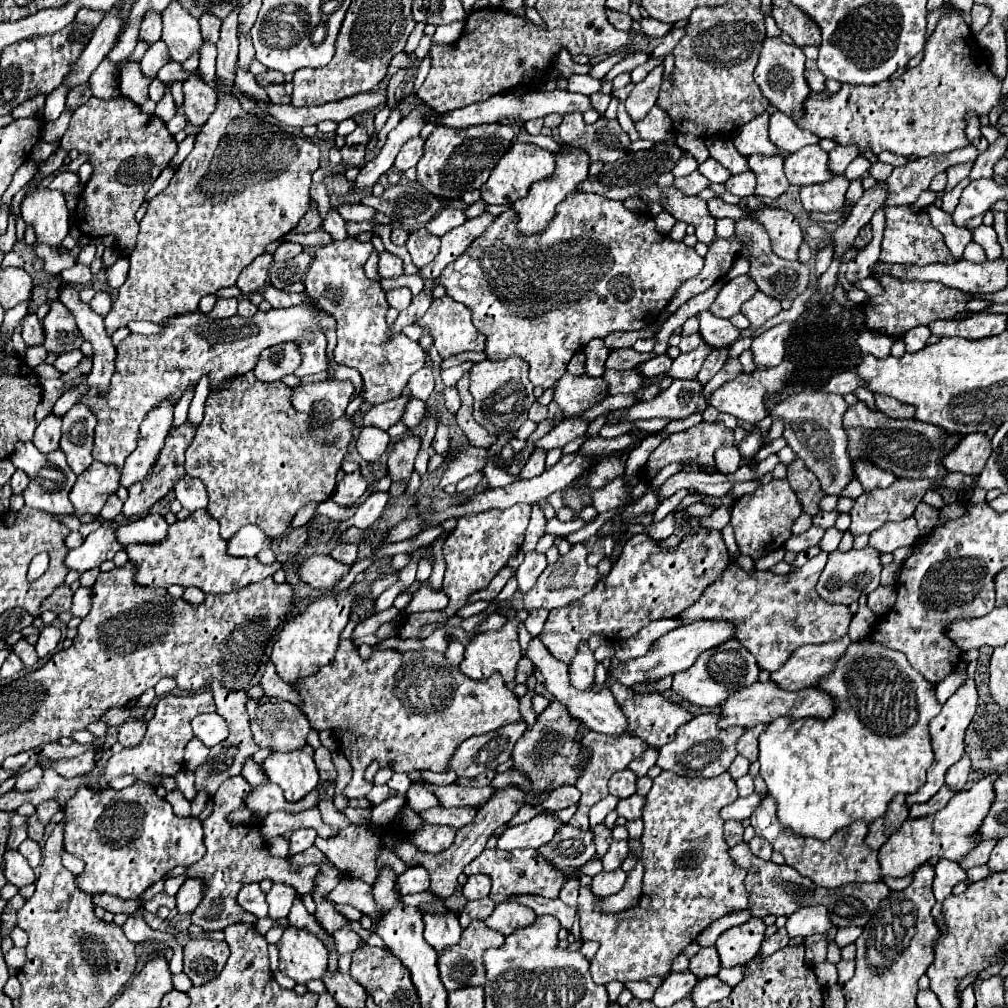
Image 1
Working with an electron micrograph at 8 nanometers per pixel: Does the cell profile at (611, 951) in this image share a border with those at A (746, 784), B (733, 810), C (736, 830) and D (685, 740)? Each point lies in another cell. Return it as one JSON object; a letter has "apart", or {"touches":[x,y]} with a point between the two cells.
{"A":{"touches":[736,788]},"B":{"touches":[724,806]},"C":{"touches":[724,835]},"D":{"touches":[693,776]}}

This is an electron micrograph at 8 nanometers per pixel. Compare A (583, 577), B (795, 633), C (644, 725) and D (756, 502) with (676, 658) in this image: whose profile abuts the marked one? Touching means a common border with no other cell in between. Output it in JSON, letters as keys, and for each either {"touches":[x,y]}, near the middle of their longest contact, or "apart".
{"A":"apart","B":{"touches":[713,620]},"C":{"touches":[623,684]},"D":"apart"}

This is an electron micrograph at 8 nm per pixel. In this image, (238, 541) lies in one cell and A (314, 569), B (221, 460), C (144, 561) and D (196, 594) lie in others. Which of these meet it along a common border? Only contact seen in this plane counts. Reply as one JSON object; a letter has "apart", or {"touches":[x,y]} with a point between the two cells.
{"A":"apart","B":{"touches":[252,524]},"C":{"touches":[235,556]},"D":"apart"}

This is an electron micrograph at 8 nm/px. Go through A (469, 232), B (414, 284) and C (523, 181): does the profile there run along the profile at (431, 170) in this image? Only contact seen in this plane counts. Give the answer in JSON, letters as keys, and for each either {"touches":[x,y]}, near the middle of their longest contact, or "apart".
{"A":"apart","B":"apart","C":{"touches":[497,163]}}

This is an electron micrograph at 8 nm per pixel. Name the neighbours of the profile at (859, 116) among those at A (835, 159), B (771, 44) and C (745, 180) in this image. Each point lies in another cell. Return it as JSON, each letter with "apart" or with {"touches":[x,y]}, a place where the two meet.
{"A":{"touches":[851,145]},"B":{"touches":[802,106]},"C":"apart"}

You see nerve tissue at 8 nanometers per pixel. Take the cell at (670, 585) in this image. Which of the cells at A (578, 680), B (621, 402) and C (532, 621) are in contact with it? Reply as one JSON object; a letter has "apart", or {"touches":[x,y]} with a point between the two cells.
{"A":{"touches":[576,650]},"B":"apart","C":{"touches":[544,625]}}

